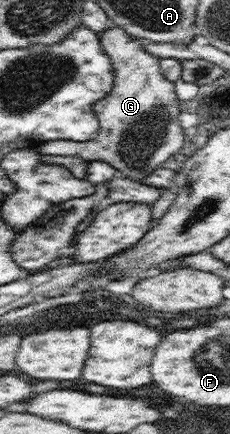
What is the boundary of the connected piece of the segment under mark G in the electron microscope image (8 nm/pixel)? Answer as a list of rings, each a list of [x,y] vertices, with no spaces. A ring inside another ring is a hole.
[[[122,27],[109,28],[99,37],[113,66],[114,83],[111,91],[94,106],[100,123],[96,137],[89,141],[54,139],[36,149],[43,154],[102,161],[115,167],[121,177],[142,182],[186,145],[185,130],[178,121],[181,111],[175,84],[161,73],[161,58],[147,52],[143,41],[129,36]]]

